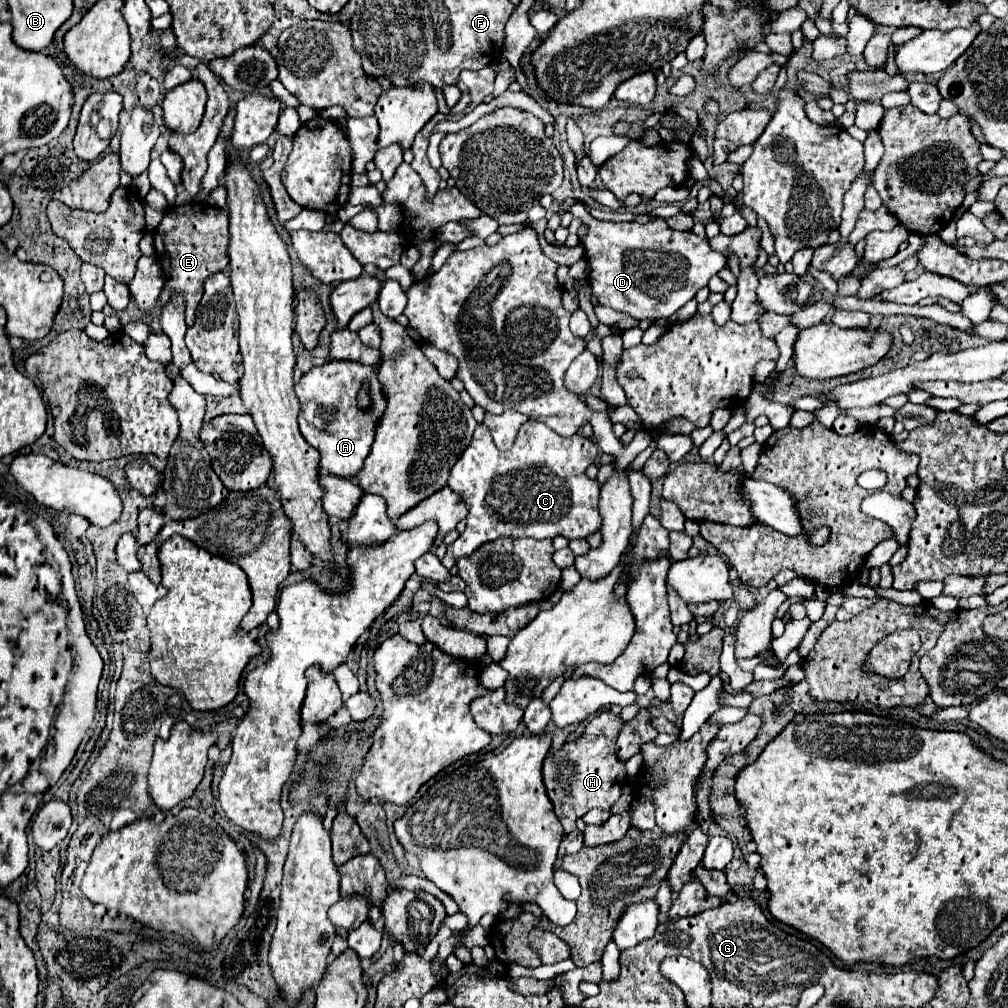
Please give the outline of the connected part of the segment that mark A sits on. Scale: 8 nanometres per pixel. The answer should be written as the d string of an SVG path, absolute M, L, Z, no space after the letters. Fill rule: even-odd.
M329 360L321 366L315 366L311 368L307 374L303 374L303 378L295 384L295 394L301 402L301 414L299 414L299 430L303 434L303 438L307 440L307 444L311 444L315 450L319 450L321 454L321 468L329 474L335 474L335 476L343 476L343 478L353 478L361 468L363 468L363 462L371 450L371 442L375 440L375 422L379 422L379 418L383 416L383 410L387 408L387 398L383 398L383 386L379 386L379 380L377 380L377 366L365 366L365 364L357 364L357 362L351 362L351 360ZM363 380L369 380L371 384L371 400L373 400L373 406L363 412L357 408L357 392L361 388L361 382ZM329 410L331 414L335 412L337 416L337 426L329 426Z

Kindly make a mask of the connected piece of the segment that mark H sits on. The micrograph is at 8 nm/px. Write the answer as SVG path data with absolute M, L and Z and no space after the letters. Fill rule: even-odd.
M601 712L587 724L579 740L563 744L559 752L553 752L545 758L543 774L547 794L557 818L563 824L565 834L575 830L577 818L585 812L593 808L609 810L619 800L621 788L625 786L625 762L615 756L615 740L621 728L623 720L619 718L619 714Z

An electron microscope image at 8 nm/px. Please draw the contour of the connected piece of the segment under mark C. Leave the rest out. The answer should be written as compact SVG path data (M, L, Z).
M525 422L511 446L511 450L497 450L491 434L487 430L487 426L479 424L475 428L473 440L471 444L465 448L465 452L461 454L461 458L455 462L455 466L451 468L449 474L449 486L459 492L469 508L467 514L467 526L465 532L447 546L447 552L443 556L445 566L449 568L451 574L457 574L455 568L455 560L467 554L473 554L481 544L493 540L493 538L501 538L501 536L509 536L509 538L537 538L537 540L545 540L545 538L555 538L555 536L565 536L569 540L575 538L587 538L589 534L599 532L601 528L601 514L597 508L599 502L599 482L587 478L585 470L589 464L595 462L597 458L597 446L593 440L581 436L581 434L573 434L573 436L559 436L557 432L553 432L551 428L547 428L543 422Z

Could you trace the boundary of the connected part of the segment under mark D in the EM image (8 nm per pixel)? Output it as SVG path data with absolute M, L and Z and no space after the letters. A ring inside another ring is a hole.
M581 204L574 205L570 213L580 218L587 226L585 238L579 242L585 246L585 256L589 260L589 284L593 288L593 296L599 300L601 306L609 306L619 312L627 312L635 320L661 320L675 314L685 302L695 298L697 290L707 286L709 278L717 274L725 264L727 258L715 250L711 250L705 238L699 238L695 232L675 232L671 230L663 218L657 218L649 224L635 224L635 222L599 222L589 214Z

